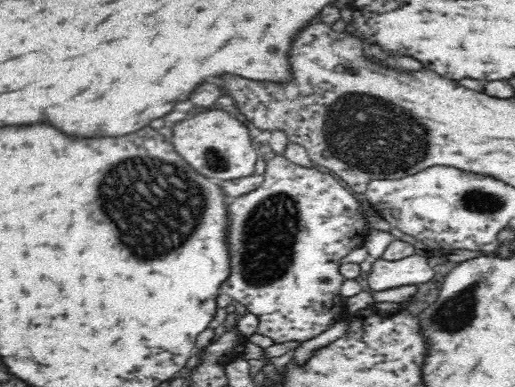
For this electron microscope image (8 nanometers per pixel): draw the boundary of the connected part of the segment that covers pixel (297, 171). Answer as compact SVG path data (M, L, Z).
M276 154L273 158L266 162L264 171L264 181L259 188L244 196L235 198L229 205L228 211L231 213L231 228L229 228L228 242L231 244L231 276L221 285L220 292L231 296L232 300L236 300L247 308L247 312L254 314L259 320L256 332L263 336L269 336L275 343L289 342L289 340L309 340L319 336L321 332L329 330L332 322L337 319L343 319L346 314L345 297L339 291L341 283L346 279L340 273L339 261L345 258L353 250L361 248L364 244L364 238L370 230L370 226L358 201L353 196L353 192L345 190L341 186L339 180L335 180L327 171L316 170L312 167L303 167L289 161L285 155Z

